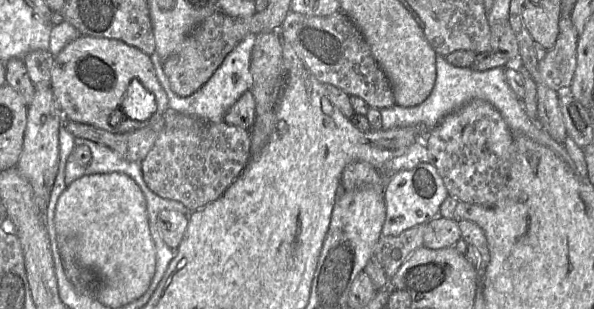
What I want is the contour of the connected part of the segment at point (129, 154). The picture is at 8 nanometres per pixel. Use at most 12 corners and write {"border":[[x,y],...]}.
{"border":[[165,116],[122,134],[67,119],[76,139],[104,145],[141,163],[164,129]]}

